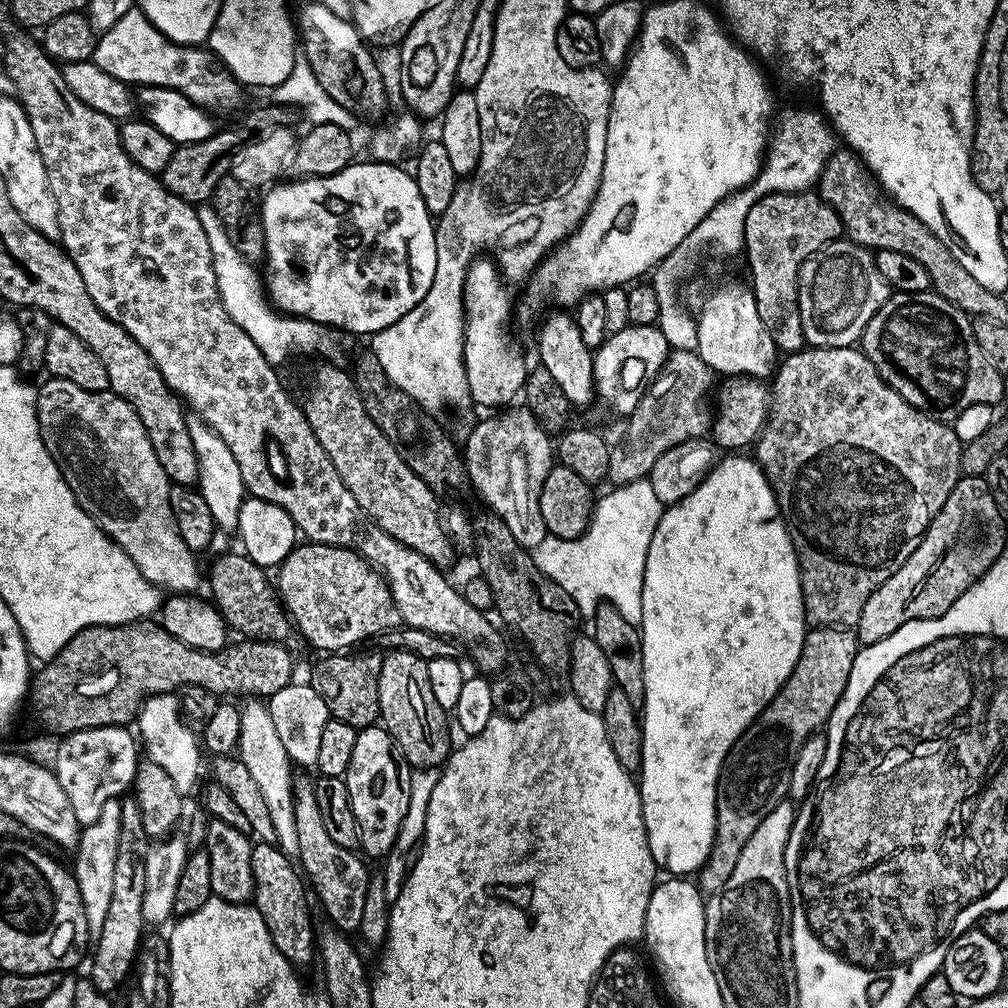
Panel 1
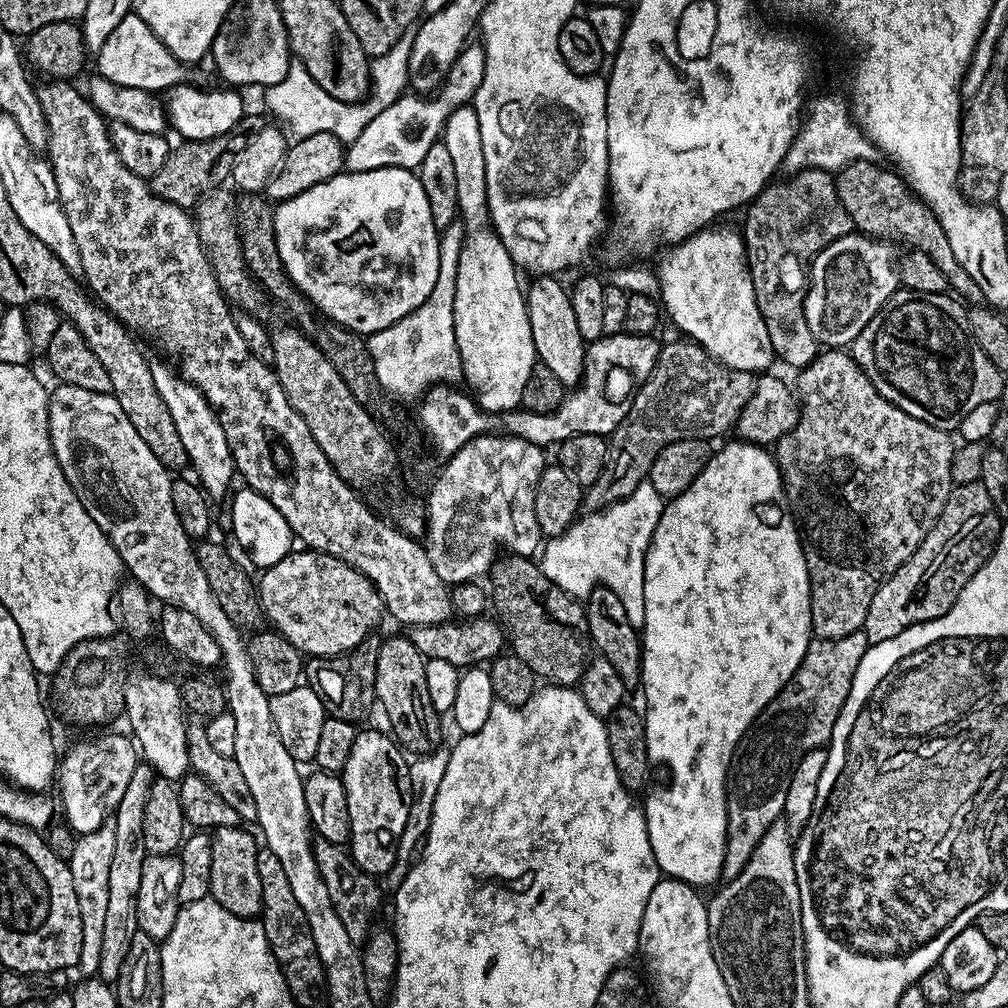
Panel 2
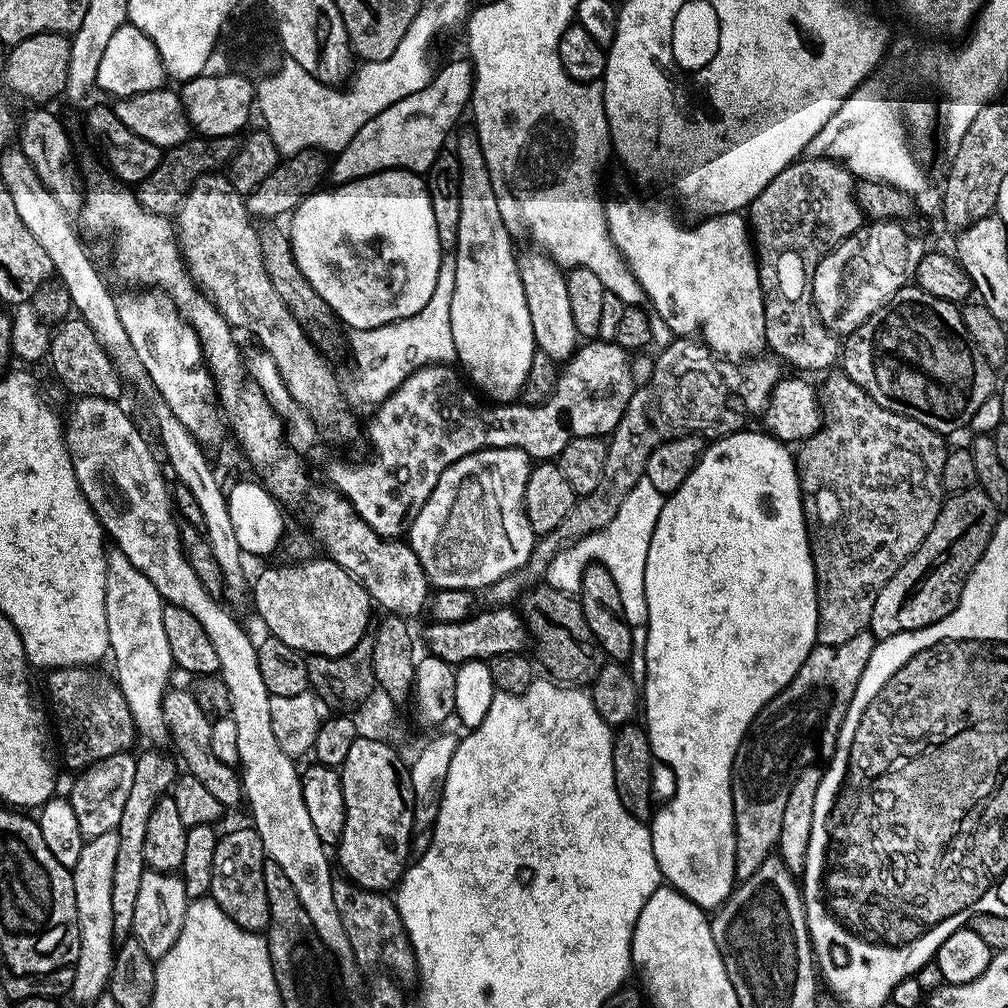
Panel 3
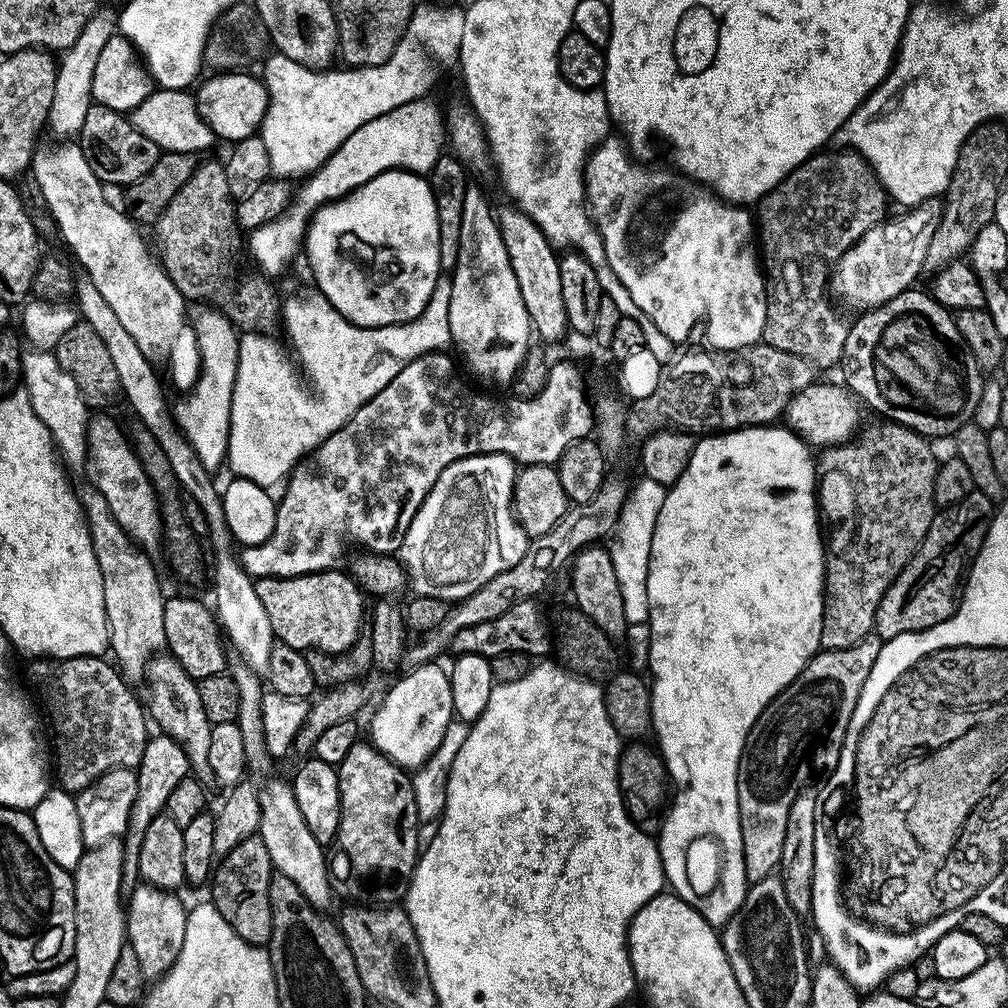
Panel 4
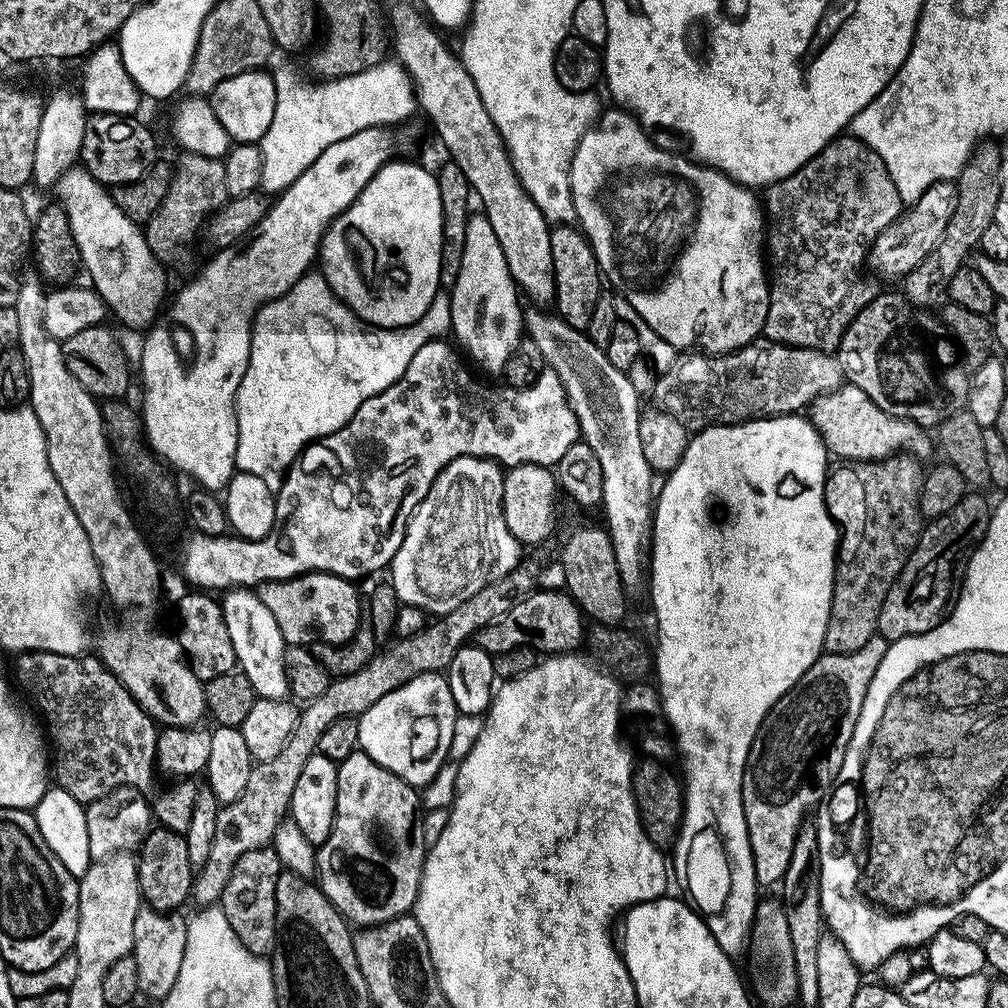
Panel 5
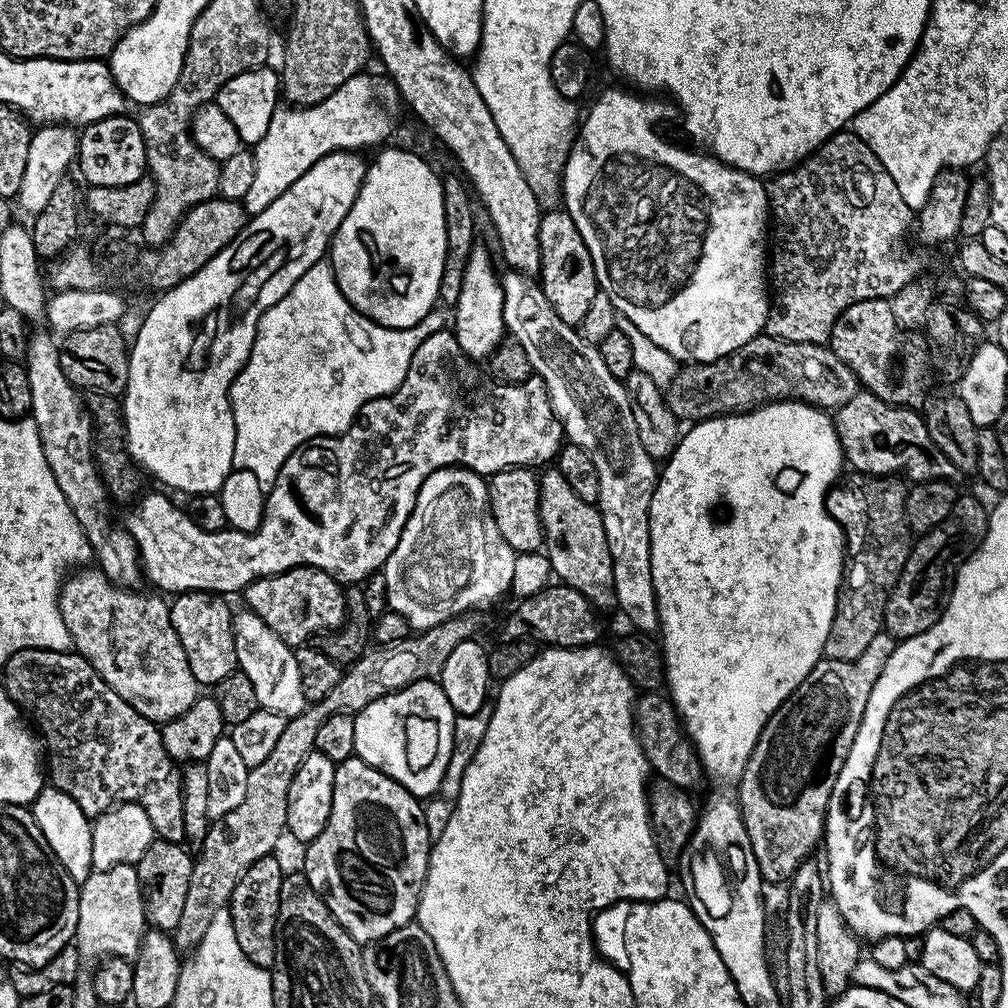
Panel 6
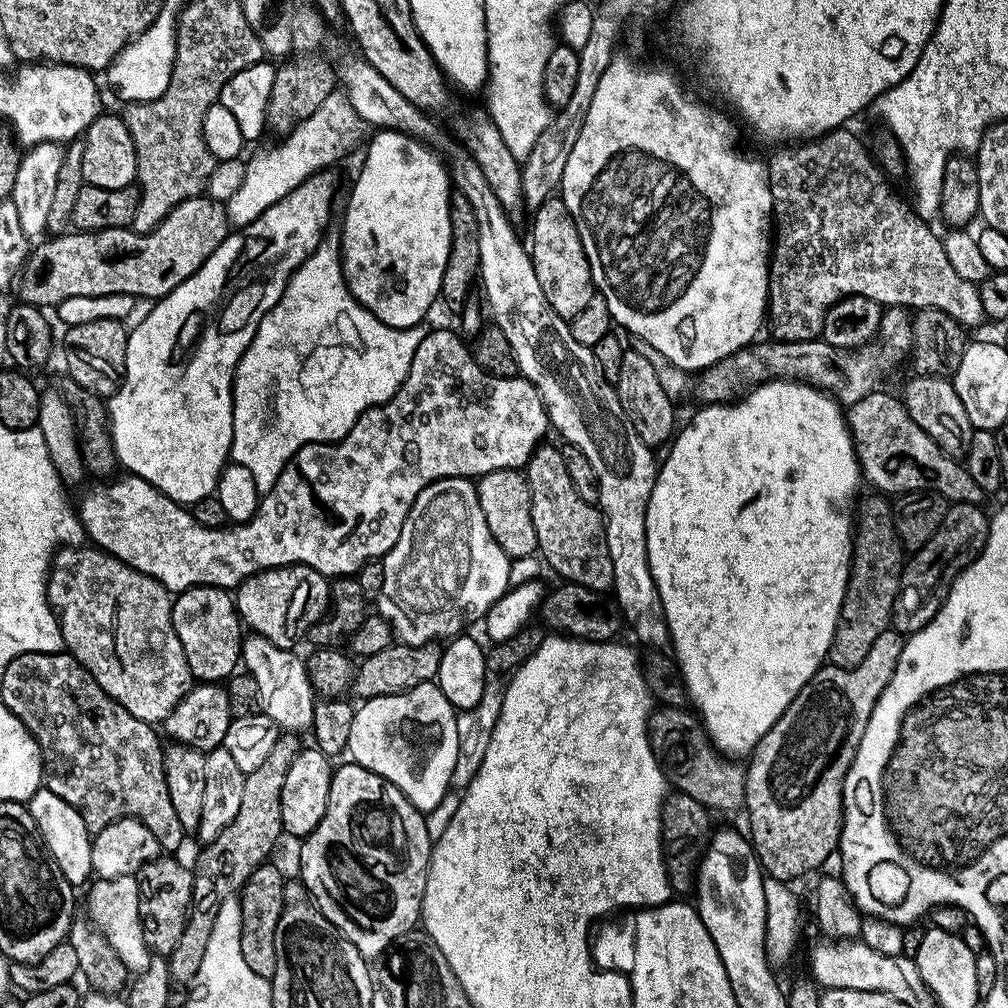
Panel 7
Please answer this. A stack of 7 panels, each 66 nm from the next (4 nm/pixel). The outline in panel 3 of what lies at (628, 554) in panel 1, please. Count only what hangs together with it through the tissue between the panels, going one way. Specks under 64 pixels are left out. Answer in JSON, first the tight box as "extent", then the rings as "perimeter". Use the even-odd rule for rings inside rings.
{"extent":[545,478,665,629],"perimeter":[[[647,478],[639,480],[634,490],[626,494],[626,502],[618,506],[618,514],[614,514],[613,520],[607,526],[560,549],[547,568],[545,583],[552,589],[577,595],[581,588],[582,574],[589,565],[602,564],[606,566],[606,570],[610,570],[610,578],[614,578],[614,586],[618,586],[618,594],[622,594],[622,606],[629,624],[633,629],[643,629],[648,622],[644,589],[646,554],[650,550],[650,538],[654,534],[658,514],[662,514],[665,499],[665,493],[654,490]]]}

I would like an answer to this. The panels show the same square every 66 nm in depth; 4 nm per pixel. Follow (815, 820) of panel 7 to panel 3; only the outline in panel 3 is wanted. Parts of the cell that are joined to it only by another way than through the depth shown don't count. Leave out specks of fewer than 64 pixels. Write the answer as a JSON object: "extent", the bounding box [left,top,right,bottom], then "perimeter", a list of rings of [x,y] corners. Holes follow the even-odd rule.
{"extent":[732,630,877,881],"perimeter":[[[865,630],[854,634],[850,642],[842,642],[838,646],[817,644],[806,662],[802,662],[798,674],[794,674],[790,683],[757,714],[748,728],[732,763],[732,809],[736,835],[734,870],[737,881],[750,878],[750,874],[754,874],[779,845],[782,810],[800,771],[820,762],[816,760],[827,762],[832,759],[846,710],[854,698],[854,690],[858,690],[858,678],[862,678],[862,670],[866,670],[866,662],[870,662],[870,654],[877,642],[871,631]]]}

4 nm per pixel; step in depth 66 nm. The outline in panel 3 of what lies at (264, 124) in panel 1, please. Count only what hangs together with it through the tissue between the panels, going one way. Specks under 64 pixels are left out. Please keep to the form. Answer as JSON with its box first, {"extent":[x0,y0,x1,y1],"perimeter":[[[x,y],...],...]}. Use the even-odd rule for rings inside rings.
{"extent":[134,136,237,217],"perimeter":[[[210,136],[190,138],[185,144],[179,144],[177,148],[167,149],[161,155],[158,166],[154,166],[154,174],[150,174],[150,178],[146,178],[141,184],[135,185],[134,191],[138,202],[154,214],[171,217],[196,180],[229,167],[230,157],[237,147],[236,136]]]}

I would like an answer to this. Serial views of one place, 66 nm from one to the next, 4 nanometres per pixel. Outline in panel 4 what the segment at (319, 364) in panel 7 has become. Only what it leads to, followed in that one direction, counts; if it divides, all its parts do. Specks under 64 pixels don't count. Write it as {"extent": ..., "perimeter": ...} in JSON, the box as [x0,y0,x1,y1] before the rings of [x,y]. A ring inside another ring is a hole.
{"extent":[226,274,452,489],"perimeter":[[[442,274],[438,278],[438,282],[434,286],[434,294],[430,294],[430,302],[426,302],[426,306],[422,310],[422,314],[418,314],[418,318],[414,318],[405,324],[391,324],[390,326],[382,326],[381,328],[359,328],[357,324],[350,323],[341,312],[334,310],[334,306],[329,302],[319,290],[311,290],[312,292],[304,292],[301,296],[292,296],[289,300],[285,299],[282,304],[282,324],[284,320],[284,328],[288,331],[288,340],[292,343],[292,348],[296,351],[296,356],[300,359],[300,364],[304,367],[304,372],[308,375],[308,380],[312,383],[312,392],[306,385],[300,381],[300,376],[296,373],[294,365],[288,361],[288,356],[284,353],[284,348],[275,340],[274,337],[268,336],[264,330],[248,330],[240,336],[240,345],[238,346],[238,366],[236,367],[236,381],[234,382],[234,390],[232,391],[232,405],[230,406],[230,426],[228,427],[228,455],[226,457],[226,468],[232,471],[233,477],[249,480],[258,486],[271,489],[272,484],[276,484],[285,479],[291,473],[292,469],[315,449],[316,445],[323,442],[330,434],[334,434],[343,424],[348,421],[352,415],[357,412],[363,404],[370,402],[370,398],[374,398],[374,394],[378,394],[378,390],[382,390],[389,384],[393,378],[404,369],[414,358],[425,356],[427,352],[444,352],[449,345],[452,344],[452,335],[450,334],[450,298],[452,297],[452,278],[451,275]]]}

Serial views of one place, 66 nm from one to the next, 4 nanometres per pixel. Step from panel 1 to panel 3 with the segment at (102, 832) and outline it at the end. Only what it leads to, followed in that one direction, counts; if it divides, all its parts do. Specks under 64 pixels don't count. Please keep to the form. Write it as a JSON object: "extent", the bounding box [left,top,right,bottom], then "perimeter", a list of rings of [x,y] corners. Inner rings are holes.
{"extent":[70,832,118,1006],"perimeter":[[[107,832],[85,839],[82,854],[72,867],[72,881],[80,927],[80,949],[74,965],[74,982],[70,993],[80,1006],[87,1006],[105,993],[112,977],[112,962],[116,959],[118,941],[114,934],[114,909],[110,890],[114,887],[114,861],[118,855],[118,834]]]}

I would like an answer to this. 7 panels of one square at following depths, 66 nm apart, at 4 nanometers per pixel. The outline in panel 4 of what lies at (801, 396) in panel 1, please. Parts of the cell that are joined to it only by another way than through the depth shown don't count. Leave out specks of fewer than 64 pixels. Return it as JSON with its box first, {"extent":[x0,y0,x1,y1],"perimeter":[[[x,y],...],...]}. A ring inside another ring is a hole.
{"extent":[818,423,938,650],"perimeter":[[[881,423],[881,428],[872,428],[868,433],[857,435],[846,444],[837,444],[834,448],[823,449],[818,456],[818,508],[826,521],[826,551],[824,552],[824,621],[822,622],[821,649],[842,650],[862,642],[876,627],[876,611],[886,594],[886,590],[896,580],[896,576],[916,553],[920,543],[926,538],[926,530],[930,530],[930,522],[935,518],[938,505],[934,498],[934,478],[938,467],[938,459],[932,453],[929,437],[920,435],[905,424]]]}

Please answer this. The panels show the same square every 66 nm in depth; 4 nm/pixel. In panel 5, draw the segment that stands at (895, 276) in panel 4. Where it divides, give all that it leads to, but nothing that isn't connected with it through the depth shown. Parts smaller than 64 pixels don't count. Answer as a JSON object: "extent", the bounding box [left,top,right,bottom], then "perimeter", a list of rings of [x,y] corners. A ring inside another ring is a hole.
{"extent":[870,180,957,277],"perimeter":[[[942,180],[923,192],[920,199],[891,224],[877,240],[872,241],[870,249],[870,268],[880,276],[906,277],[943,238],[943,232],[951,220],[956,204],[957,185],[951,180]]]}

